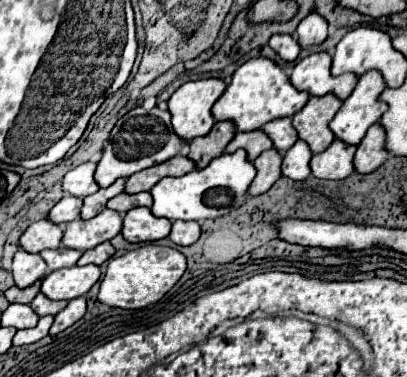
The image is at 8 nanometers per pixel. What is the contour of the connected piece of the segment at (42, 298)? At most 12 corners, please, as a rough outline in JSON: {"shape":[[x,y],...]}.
{"shape":[[38,293],[30,307],[42,315],[56,315],[68,301],[52,301]]}

